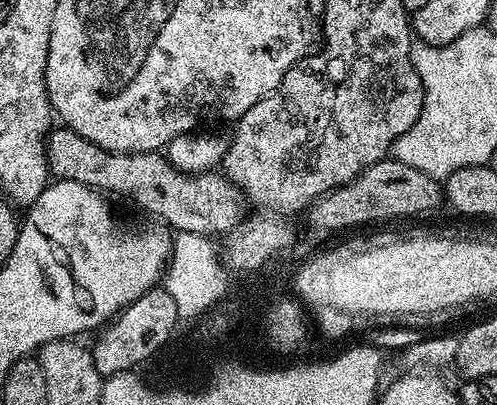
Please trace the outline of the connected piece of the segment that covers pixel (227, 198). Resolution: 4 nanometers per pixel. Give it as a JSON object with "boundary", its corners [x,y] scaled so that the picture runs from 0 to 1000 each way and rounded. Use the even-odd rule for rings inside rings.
{"boundary":[[[133,311],[105,314],[95,328],[95,422],[111,444],[145,444],[177,454],[179,462],[209,477],[233,474],[239,484],[258,484],[260,491],[274,494],[292,521],[322,533],[330,543],[322,546],[352,573],[449,588],[483,551],[491,531],[487,523],[489,504],[493,514],[493,486],[475,454],[459,447],[455,432],[433,420],[394,430],[368,425],[362,415],[350,415],[320,375],[213,375]]]}

